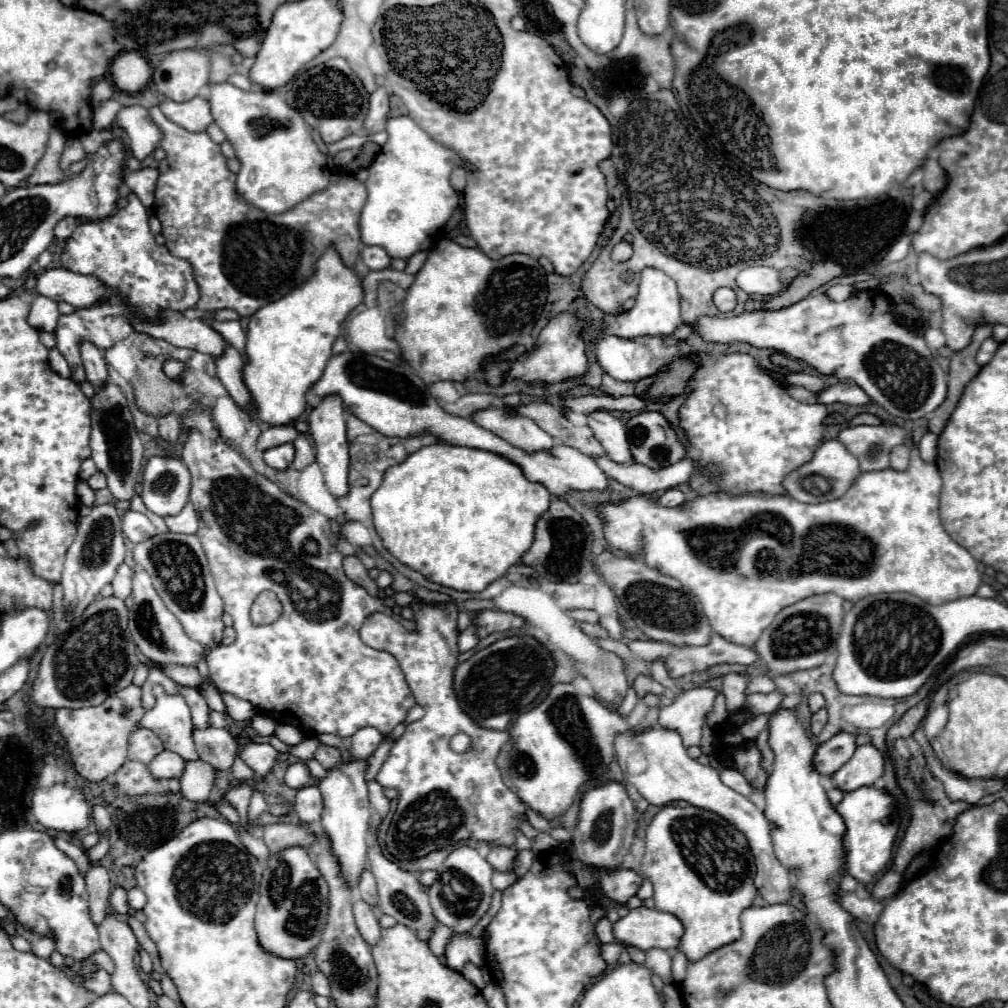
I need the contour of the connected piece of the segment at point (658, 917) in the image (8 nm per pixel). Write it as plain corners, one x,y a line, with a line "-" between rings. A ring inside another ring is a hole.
638,907
632,909
626,917
614,923
614,935
618,941
634,945
642,951
648,949
678,949
680,939
684,935
682,921
664,911

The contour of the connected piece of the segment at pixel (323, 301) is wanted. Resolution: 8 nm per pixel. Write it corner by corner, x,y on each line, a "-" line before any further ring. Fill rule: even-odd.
330,245
314,263
312,277
290,289
278,301
272,301
266,307
258,309
250,317
246,341
248,365
244,367
244,383
258,403
256,417
260,421
264,421
266,425
288,425
294,423
296,417
300,417
300,413
306,409
306,391
322,377
324,367
332,357
332,345
340,335
340,323
346,321
346,317
362,303
362,297
362,275
356,271
356,267
348,267
342,261
338,249

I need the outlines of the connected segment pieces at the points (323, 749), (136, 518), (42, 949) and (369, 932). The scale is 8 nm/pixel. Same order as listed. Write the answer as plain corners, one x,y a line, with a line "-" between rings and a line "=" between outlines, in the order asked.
318,745
316,753
314,753
314,759
324,767
324,769
330,769
334,767
334,763
338,763
340,759
340,751
334,749
334,747
326,747
326,745
=
126,511
124,513
124,519
122,519
122,531
124,535
128,537
128,541
132,541
134,545
136,543
142,543
150,537
156,535
156,527
150,523
150,519
142,513
136,513
136,511
=
38,937
32,941
32,953
42,957
42,959
48,959
54,951
54,941
50,937
=
356,901
354,917
356,917
356,925
360,929
360,935
366,939
366,943
376,945
380,939
380,925
378,925
378,913
374,911
374,907
368,905
366,901

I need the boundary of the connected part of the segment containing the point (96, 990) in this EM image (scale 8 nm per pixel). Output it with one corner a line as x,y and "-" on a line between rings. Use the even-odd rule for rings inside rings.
98,969
90,979
76,979
78,983
84,983
84,987
88,991
92,991
94,995
106,995
112,991
112,981
110,981
110,973
106,973
104,969

